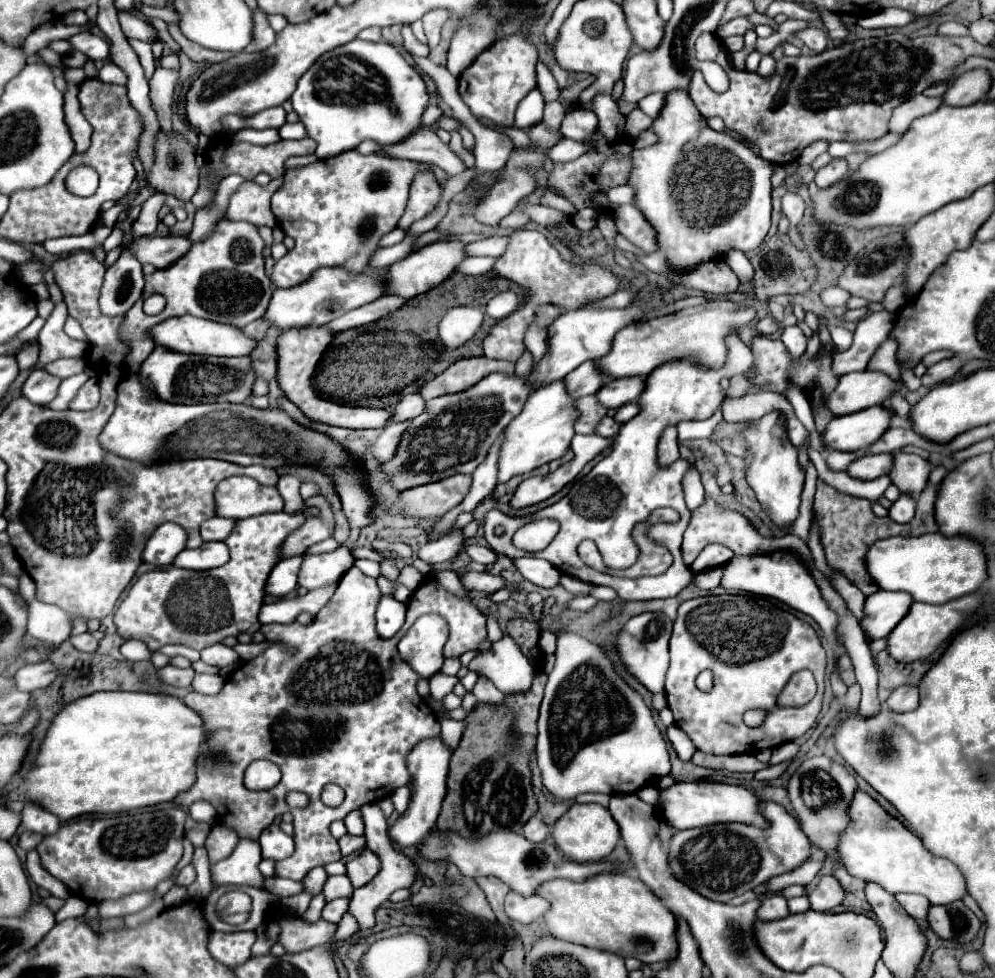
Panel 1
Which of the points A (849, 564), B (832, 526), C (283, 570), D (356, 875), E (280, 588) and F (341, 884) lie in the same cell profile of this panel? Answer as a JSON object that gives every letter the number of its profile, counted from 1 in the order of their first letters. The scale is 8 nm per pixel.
{"A":1,"B":1,"C":2,"D":3,"E":2,"F":4}

